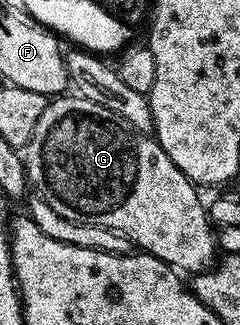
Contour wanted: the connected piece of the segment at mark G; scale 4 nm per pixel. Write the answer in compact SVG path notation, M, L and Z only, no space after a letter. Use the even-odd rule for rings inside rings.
M60 94L54 97L45 106L45 114L41 114L41 118L38 119L37 126L34 127L29 142L21 149L21 155L23 165L27 171L27 183L30 191L34 195L40 196L56 214L61 214L61 218L65 218L69 222L81 222L89 226L101 226L105 230L120 232L122 236L131 241L136 249L145 251L150 256L156 256L159 260L164 260L166 264L171 265L172 268L183 274L188 274L187 272L191 272L190 274L206 272L208 268L216 263L217 236L213 231L208 209L205 204L199 201L200 189L192 184L191 179L171 161L169 154L165 154L165 150L158 140L150 135L143 135L135 128L131 128L121 117L112 110L106 109L105 106L98 105L97 102L90 101L89 98L78 94Z

